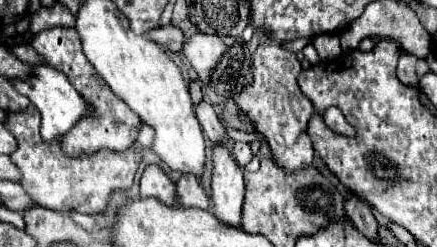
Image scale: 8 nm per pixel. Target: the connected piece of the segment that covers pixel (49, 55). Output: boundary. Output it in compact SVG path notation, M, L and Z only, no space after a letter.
M62 26L46 28L34 36L32 46L42 56L44 64L48 64L68 76L72 86L80 92L80 96L90 106L90 114L80 118L72 126L72 130L60 138L60 148L64 150L66 156L82 158L84 154L94 154L104 148L112 150L112 152L124 152L132 144L136 144L136 136L142 126L140 118L108 88L108 84L104 84L104 80L100 80L100 74L96 72L96 68L92 68L92 64L84 56L84 52L80 48L80 38L76 36L74 28L62 28Z

